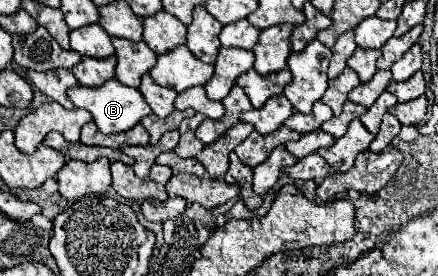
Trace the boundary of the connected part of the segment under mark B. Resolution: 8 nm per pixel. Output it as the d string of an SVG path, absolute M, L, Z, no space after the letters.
M117 78L107 80L101 88L95 90L87 90L85 86L73 86L69 90L69 98L77 108L89 110L93 114L93 122L97 124L97 128L103 134L115 134L115 132L127 132L131 130L135 124L141 122L141 118L149 116L153 110L149 108L149 104L145 102L143 94L137 88L129 88L123 86Z

